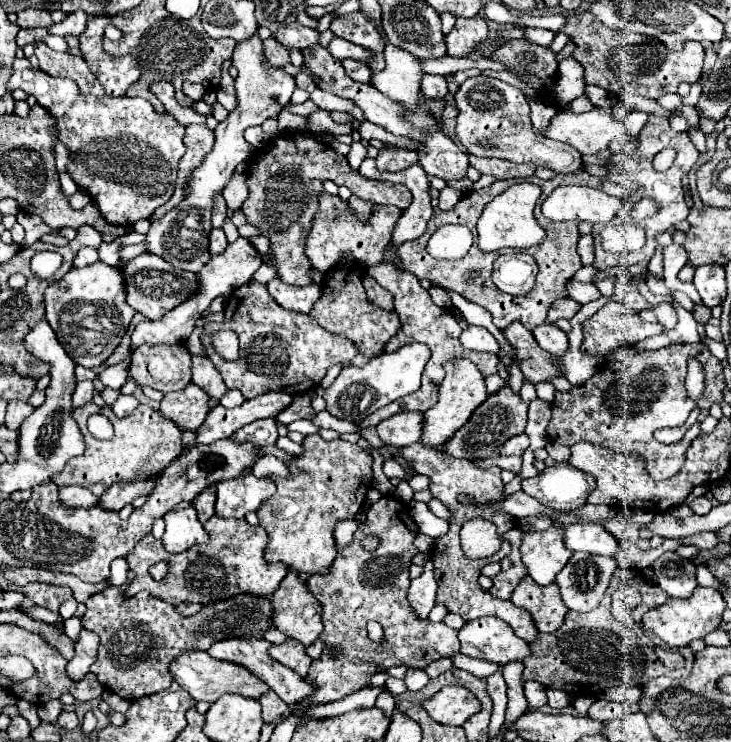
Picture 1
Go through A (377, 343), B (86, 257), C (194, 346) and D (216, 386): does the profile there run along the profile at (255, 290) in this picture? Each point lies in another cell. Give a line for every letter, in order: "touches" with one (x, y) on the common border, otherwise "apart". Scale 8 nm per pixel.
A: touches (334, 332)
B: apart
C: touches (200, 340)
D: touches (217, 370)

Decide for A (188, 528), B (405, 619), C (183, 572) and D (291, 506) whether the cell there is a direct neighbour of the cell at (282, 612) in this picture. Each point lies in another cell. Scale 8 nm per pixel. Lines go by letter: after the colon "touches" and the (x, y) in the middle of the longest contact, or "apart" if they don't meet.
A: apart
B: touches (319, 604)
C: touches (280, 583)
D: touches (295, 571)

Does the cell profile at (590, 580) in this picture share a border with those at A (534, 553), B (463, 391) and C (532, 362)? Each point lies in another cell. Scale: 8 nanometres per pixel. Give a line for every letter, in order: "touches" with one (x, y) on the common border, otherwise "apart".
A: touches (563, 567)
B: apart
C: apart

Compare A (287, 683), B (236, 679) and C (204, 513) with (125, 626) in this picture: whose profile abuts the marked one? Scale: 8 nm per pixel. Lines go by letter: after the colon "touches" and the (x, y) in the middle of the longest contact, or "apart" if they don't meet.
A: touches (235, 637)
B: touches (178, 656)
C: apart

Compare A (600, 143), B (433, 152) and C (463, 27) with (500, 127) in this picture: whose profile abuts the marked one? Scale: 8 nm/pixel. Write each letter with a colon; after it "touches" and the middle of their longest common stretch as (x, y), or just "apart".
A: touches (563, 142)
B: touches (465, 151)
C: apart

